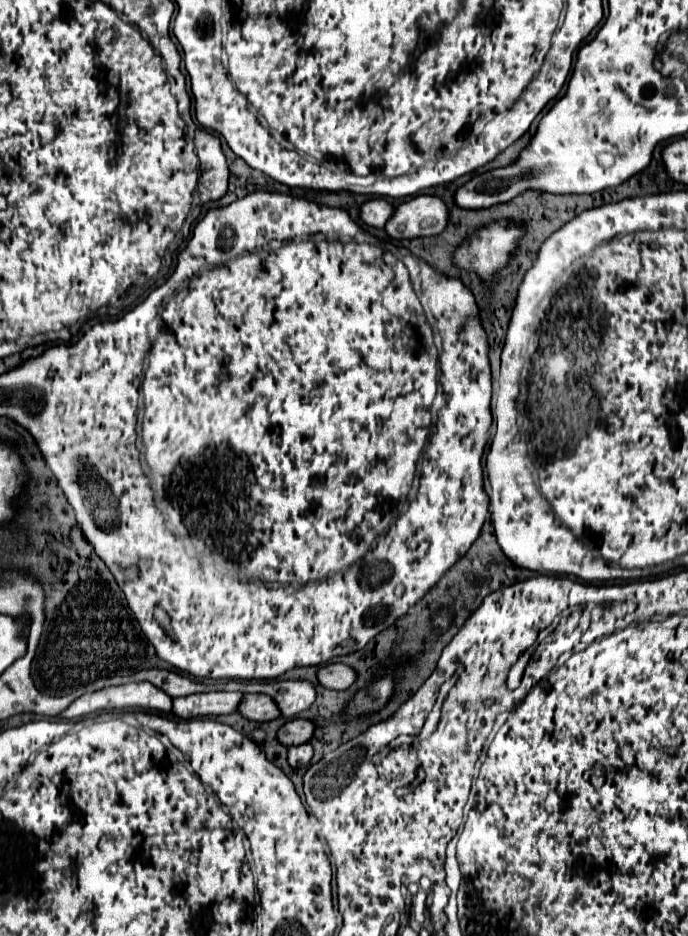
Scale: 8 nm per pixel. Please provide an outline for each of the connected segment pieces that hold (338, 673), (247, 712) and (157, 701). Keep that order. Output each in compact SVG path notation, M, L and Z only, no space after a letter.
M331 662L317 670L317 682L329 690L347 690L353 684L353 680L355 680L353 668L341 662Z
M245 694L237 706L237 712L253 722L267 722L279 716L277 706L273 706L273 700L265 694Z
M149 682L113 686L113 688L97 690L91 694L83 694L75 702L71 702L69 708L63 710L59 716L65 720L75 720L75 718L83 718L83 716L89 716L89 714L95 714L101 710L123 710L123 708L169 712L171 698L163 690L149 686Z

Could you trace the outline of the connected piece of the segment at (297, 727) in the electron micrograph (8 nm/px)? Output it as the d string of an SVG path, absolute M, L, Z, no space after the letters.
M295 718L295 720L285 722L285 724L279 728L277 740L279 740L283 746L299 746L299 744L305 744L305 742L311 738L313 728L315 728L313 722Z

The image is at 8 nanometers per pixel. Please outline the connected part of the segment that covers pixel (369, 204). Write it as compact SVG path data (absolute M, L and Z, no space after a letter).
M383 198L367 200L365 204L361 204L361 210L359 210L359 218L373 228L383 228L391 214L393 214L393 206L387 204Z

